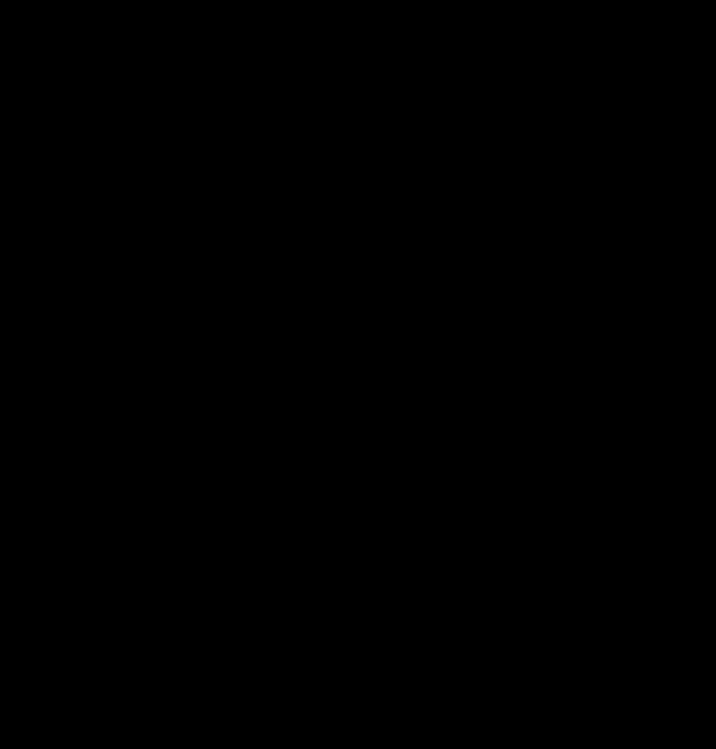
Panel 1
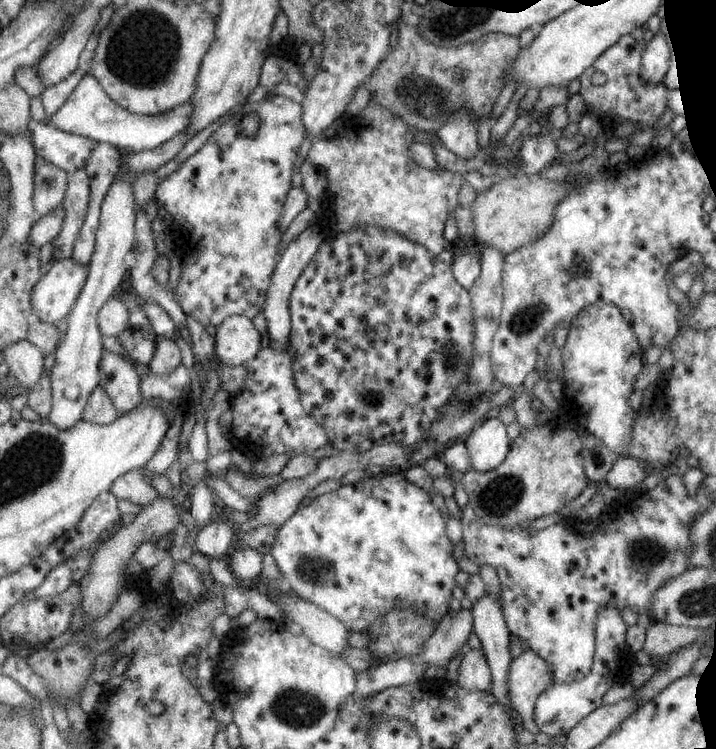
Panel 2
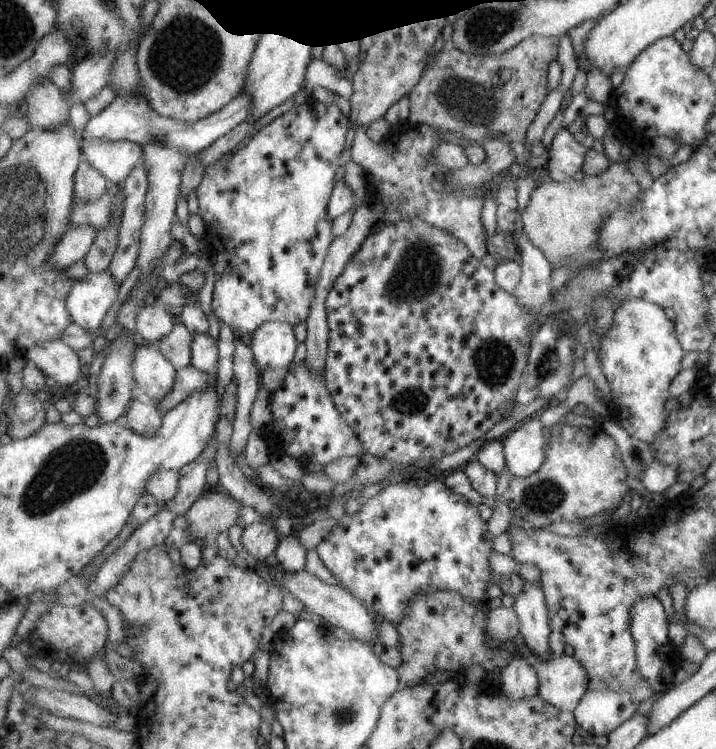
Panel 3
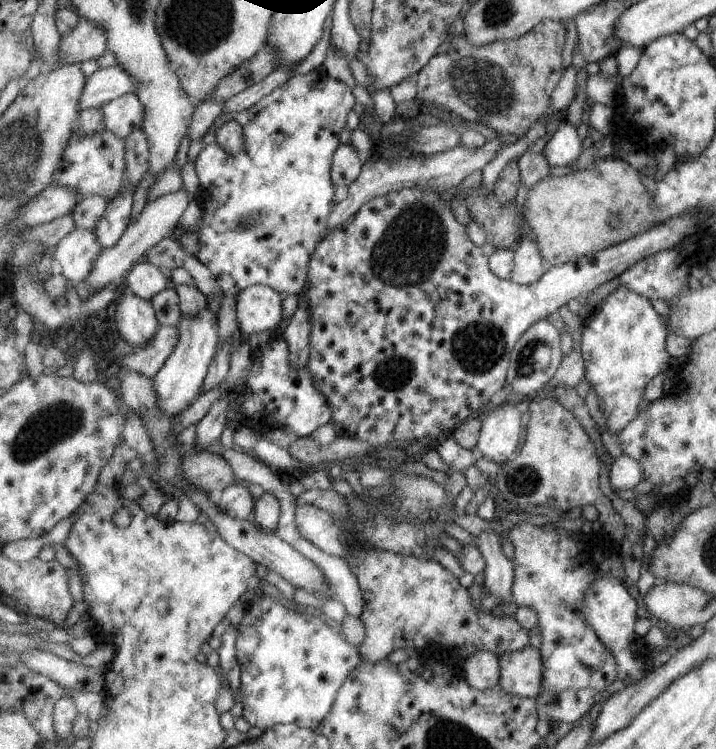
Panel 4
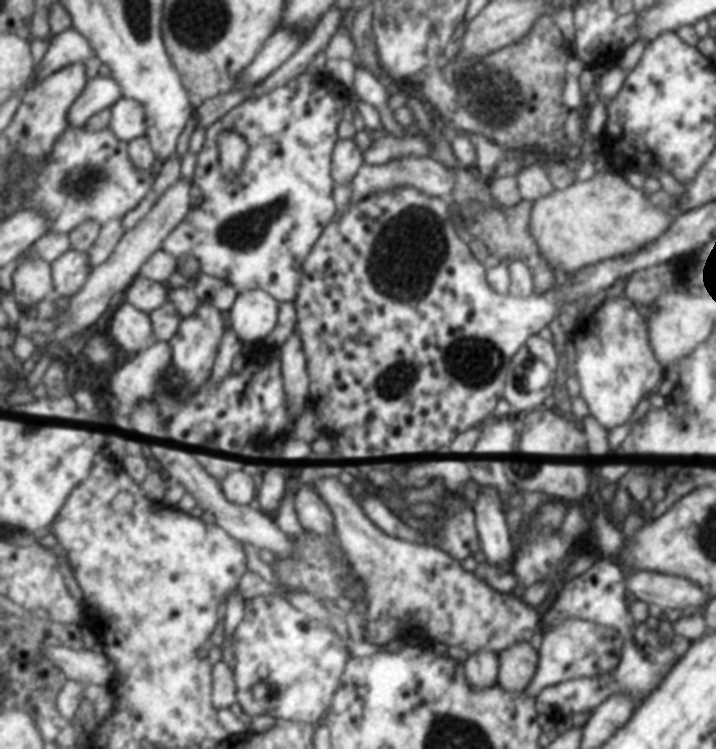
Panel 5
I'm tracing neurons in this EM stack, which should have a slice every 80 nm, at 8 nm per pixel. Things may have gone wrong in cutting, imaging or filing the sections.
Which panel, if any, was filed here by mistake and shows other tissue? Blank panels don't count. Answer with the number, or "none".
none

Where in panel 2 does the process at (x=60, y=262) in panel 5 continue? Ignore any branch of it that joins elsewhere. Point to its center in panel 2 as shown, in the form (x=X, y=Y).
(x=58, y=292)

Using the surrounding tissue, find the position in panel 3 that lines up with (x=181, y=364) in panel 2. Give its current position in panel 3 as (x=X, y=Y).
(x=223, y=369)

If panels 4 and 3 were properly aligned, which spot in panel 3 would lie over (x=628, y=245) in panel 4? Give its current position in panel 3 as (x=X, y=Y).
(x=632, y=251)

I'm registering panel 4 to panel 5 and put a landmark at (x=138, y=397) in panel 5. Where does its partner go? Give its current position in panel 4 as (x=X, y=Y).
(x=139, y=381)

